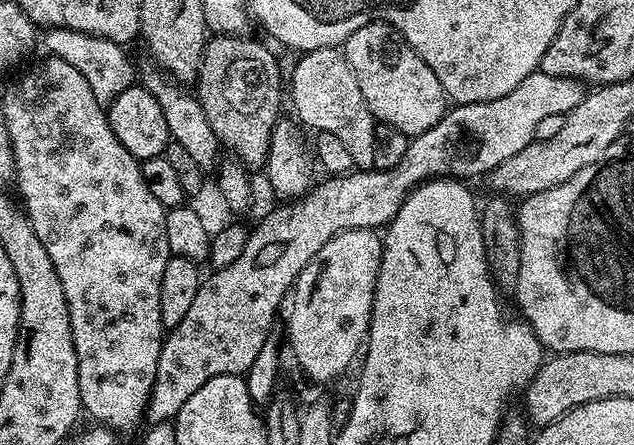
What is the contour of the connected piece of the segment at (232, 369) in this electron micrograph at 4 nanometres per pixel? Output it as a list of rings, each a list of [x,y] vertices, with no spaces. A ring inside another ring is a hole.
[[[541,69],[534,71],[512,93],[504,93],[504,97],[496,97],[487,103],[459,103],[451,106],[446,116],[432,129],[413,136],[404,149],[404,157],[400,157],[400,165],[390,171],[353,170],[348,175],[331,175],[315,182],[300,201],[286,201],[275,211],[270,211],[255,227],[252,227],[248,241],[244,245],[244,253],[232,261],[232,265],[219,267],[203,278],[192,306],[175,327],[169,328],[163,338],[160,349],[160,361],[156,365],[156,381],[150,394],[150,403],[146,406],[145,418],[150,423],[165,423],[173,420],[179,409],[204,385],[204,381],[212,381],[212,377],[221,375],[245,376],[252,361],[264,349],[264,341],[271,338],[270,326],[278,313],[282,298],[295,286],[299,275],[309,268],[314,255],[324,249],[324,245],[332,237],[344,231],[367,229],[366,227],[385,228],[391,223],[410,192],[420,183],[435,177],[466,177],[462,175],[482,175],[494,170],[508,157],[520,153],[528,144],[533,143],[534,134],[540,120],[553,115],[566,115],[576,105],[580,105],[584,87],[577,79],[568,77],[552,77],[552,73],[544,73]]]

